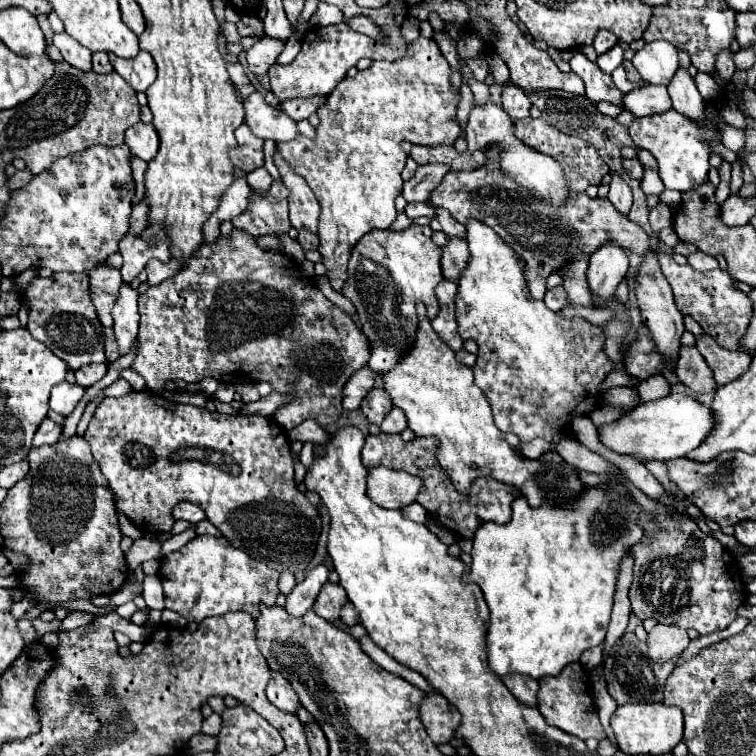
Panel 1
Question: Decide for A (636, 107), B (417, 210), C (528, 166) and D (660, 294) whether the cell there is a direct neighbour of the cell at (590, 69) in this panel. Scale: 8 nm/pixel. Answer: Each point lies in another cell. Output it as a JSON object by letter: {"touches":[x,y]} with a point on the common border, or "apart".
{"A":{"touches":[623,101]},"B":"apart","C":"apart","D":"apart"}

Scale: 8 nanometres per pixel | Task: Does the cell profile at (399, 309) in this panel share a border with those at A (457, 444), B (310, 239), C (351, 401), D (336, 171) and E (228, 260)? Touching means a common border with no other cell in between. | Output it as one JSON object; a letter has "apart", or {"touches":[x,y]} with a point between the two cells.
{"A":{"touches":[416,331]},"B":"apart","C":{"touches":[372,369]},"D":{"touches":[352,250]},"E":{"touches":[369,345]}}

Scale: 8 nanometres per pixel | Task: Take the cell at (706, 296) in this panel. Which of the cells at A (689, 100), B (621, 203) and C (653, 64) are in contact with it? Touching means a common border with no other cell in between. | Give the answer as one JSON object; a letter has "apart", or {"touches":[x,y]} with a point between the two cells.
{"A":"apart","B":"apart","C":"apart"}

